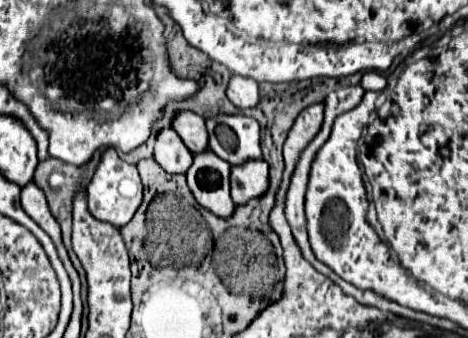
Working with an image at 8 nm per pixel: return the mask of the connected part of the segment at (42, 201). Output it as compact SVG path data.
M30 181L28 185L24 185L24 189L22 189L22 207L24 207L24 211L36 221L36 205L48 205L48 201L46 201L46 195L44 195L44 191L34 183L34 181Z

